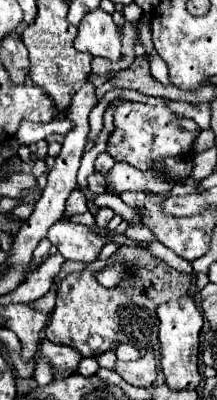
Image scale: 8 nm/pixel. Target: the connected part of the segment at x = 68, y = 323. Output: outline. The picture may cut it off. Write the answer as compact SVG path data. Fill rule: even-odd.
M122 246L110 258L110 262L114 260L136 262L140 266L138 276L124 280L118 288L100 286L92 272L80 272L80 274L66 276L56 296L56 308L52 312L50 324L46 326L46 338L50 342L70 346L78 350L80 356L86 356L86 358L98 356L110 350L112 344L132 344L142 352L158 346L156 308L164 302L182 298L190 288L192 276L166 266L162 260L150 256L150 252L144 248Z

